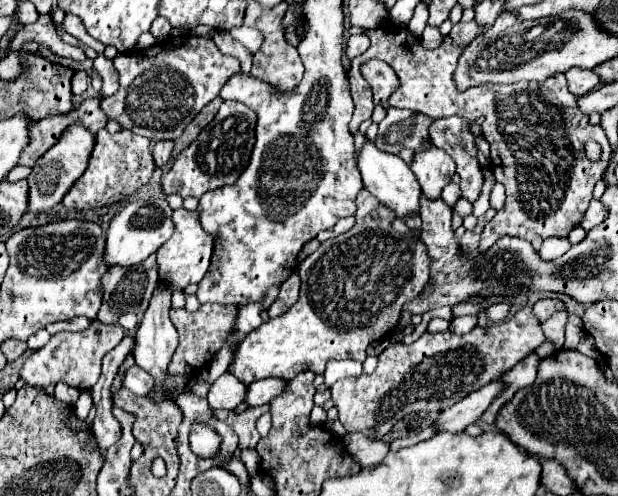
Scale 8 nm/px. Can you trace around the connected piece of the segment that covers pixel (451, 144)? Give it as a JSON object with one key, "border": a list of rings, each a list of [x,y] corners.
{"border":[[[452,115],[444,119],[434,119],[430,125],[430,141],[434,147],[444,149],[456,163],[456,173],[460,175],[462,197],[474,203],[482,189],[482,169],[476,157],[476,141],[470,131],[470,121]]]}

